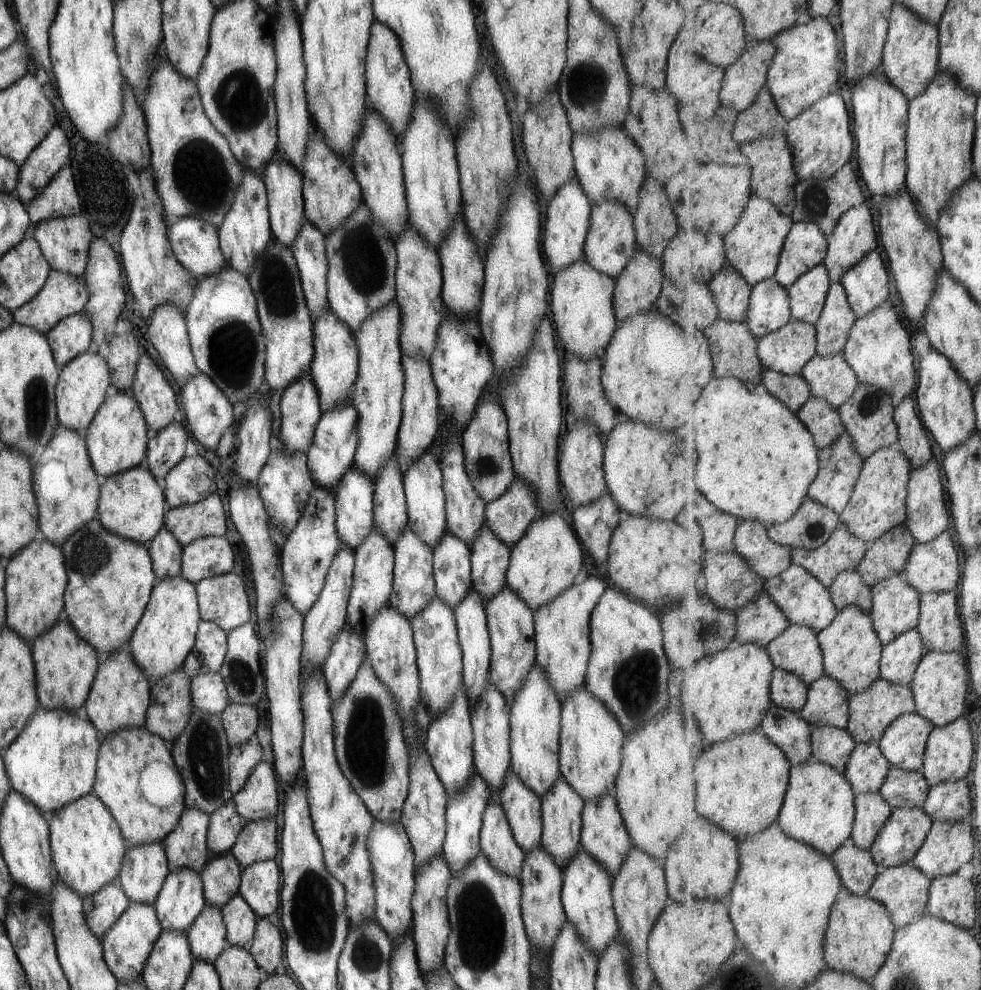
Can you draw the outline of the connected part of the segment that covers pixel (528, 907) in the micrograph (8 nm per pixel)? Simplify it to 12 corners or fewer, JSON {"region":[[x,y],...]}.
{"region":[[525,853],[519,910],[528,942],[550,956],[566,921],[562,870]]}

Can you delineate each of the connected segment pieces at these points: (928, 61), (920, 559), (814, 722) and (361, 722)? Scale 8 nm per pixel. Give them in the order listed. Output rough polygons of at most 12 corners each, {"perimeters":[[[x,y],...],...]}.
{"perimeters":[[[894,3],[881,68],[909,100],[940,72],[938,25]],[[945,531],[917,542],[905,573],[920,594],[959,592],[959,552]],[[826,675],[811,685],[801,716],[847,729],[850,694]],[[362,660],[330,709],[341,774],[373,819],[399,822],[408,748]]]}

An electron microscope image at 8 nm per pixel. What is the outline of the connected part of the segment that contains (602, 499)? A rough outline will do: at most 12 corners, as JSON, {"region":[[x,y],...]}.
{"region":[[605,492],[573,512],[595,564],[606,564],[619,508]]}

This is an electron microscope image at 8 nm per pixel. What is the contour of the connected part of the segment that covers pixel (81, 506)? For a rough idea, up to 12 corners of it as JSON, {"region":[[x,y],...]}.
{"region":[[53,432],[32,463],[39,536],[60,548],[96,516],[82,434]]}

